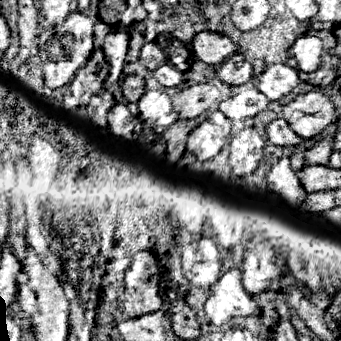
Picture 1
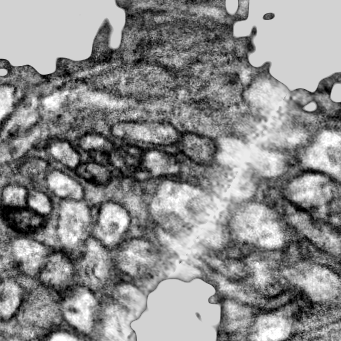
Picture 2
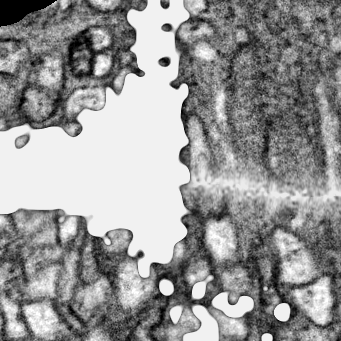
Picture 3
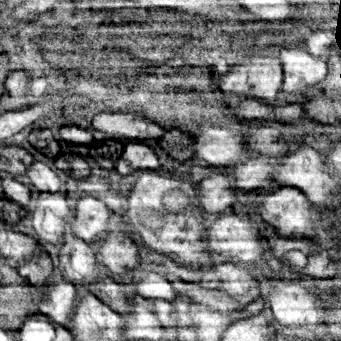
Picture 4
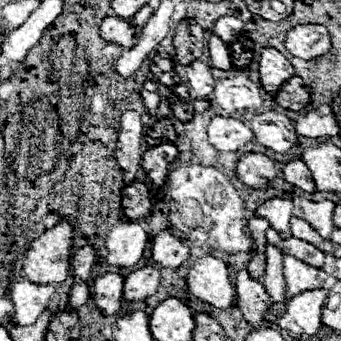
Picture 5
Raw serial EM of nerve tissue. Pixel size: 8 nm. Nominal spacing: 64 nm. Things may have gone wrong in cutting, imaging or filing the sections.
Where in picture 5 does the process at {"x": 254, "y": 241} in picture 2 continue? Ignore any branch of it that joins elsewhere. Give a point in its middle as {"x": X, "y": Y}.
{"x": 209, "y": 281}

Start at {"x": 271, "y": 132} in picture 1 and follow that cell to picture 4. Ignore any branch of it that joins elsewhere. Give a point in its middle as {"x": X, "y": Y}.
{"x": 109, "y": 292}

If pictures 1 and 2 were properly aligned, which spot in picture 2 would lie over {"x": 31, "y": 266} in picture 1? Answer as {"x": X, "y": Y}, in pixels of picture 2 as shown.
{"x": 210, "y": 0}

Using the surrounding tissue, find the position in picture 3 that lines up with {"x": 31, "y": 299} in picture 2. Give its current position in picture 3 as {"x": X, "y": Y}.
{"x": 6, "y": 81}

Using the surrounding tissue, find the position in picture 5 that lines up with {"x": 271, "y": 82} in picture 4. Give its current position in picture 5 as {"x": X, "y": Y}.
{"x": 52, "y": 274}

